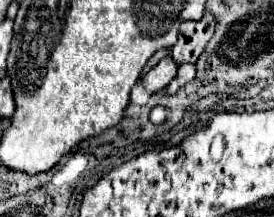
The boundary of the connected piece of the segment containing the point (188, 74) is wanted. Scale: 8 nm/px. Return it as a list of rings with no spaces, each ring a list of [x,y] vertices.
[[[182,64],[182,66],[178,66],[176,78],[166,86],[166,94],[176,94],[178,88],[182,88],[184,84],[188,84],[194,78],[194,74],[196,74],[194,64]]]

